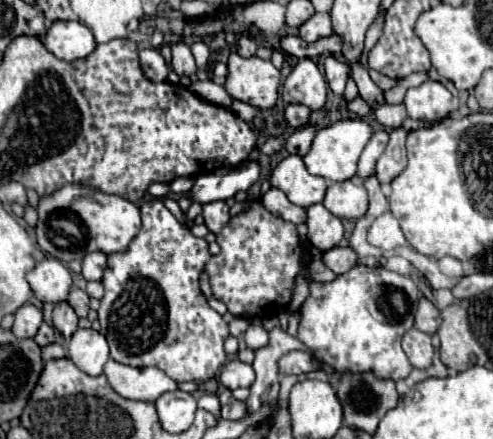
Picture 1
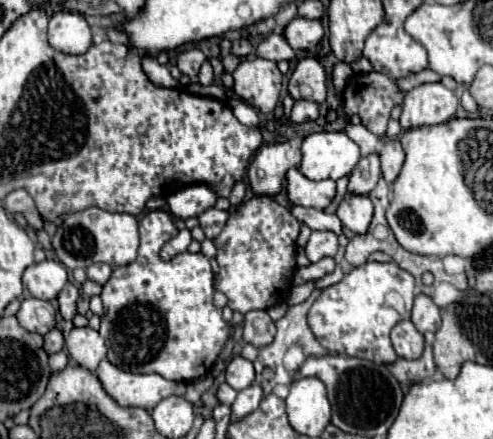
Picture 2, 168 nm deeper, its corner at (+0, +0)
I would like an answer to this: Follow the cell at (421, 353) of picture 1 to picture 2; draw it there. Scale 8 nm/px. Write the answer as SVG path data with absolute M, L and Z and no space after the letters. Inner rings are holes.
M399 321L391 331L391 341L399 357L419 359L423 355L425 339L411 321Z

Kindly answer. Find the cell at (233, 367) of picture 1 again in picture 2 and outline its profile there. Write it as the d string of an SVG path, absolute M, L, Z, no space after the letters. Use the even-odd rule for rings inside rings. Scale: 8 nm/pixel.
M235 355L229 365L227 365L227 371L225 371L225 379L227 383L235 389L235 391L241 391L241 389L247 389L253 379L255 379L255 371L253 371L253 363Z

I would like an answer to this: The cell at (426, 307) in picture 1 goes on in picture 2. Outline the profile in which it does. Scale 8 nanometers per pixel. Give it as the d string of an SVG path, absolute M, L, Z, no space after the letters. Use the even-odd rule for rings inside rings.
M417 295L415 303L413 303L413 313L411 313L411 321L417 327L419 333L425 331L437 331L441 317L439 317L439 307L431 301L431 297L427 295Z

